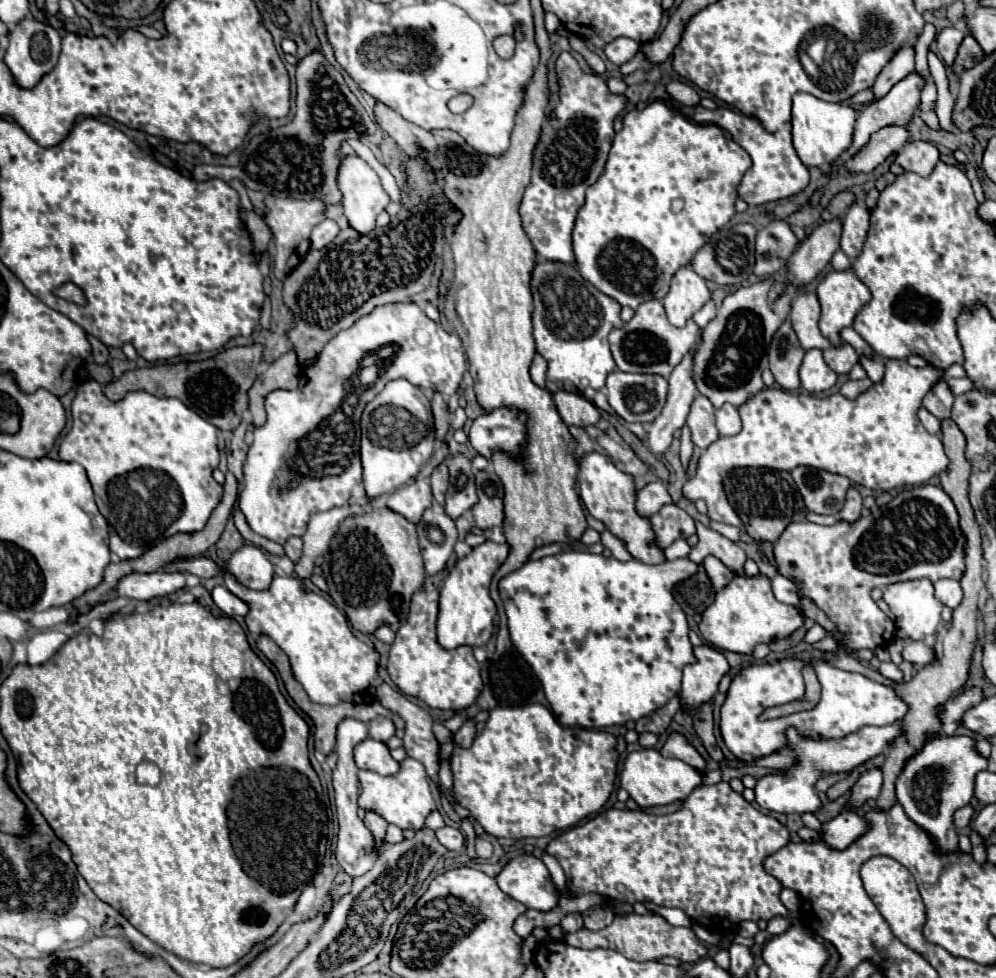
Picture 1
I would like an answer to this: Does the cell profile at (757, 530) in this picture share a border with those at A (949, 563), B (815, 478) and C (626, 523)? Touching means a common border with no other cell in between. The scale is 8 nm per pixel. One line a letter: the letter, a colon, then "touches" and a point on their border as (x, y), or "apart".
A: touches (786, 527)
B: touches (798, 491)
C: apart

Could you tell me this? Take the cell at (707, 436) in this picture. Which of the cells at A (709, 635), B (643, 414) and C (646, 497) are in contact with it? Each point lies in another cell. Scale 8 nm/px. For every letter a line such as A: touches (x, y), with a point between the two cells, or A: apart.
A: apart
B: apart
C: apart

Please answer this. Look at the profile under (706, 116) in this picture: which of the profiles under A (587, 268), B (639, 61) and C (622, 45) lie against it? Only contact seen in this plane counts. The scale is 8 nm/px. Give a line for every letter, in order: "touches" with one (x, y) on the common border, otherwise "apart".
A: touches (734, 142)
B: apart
C: apart

